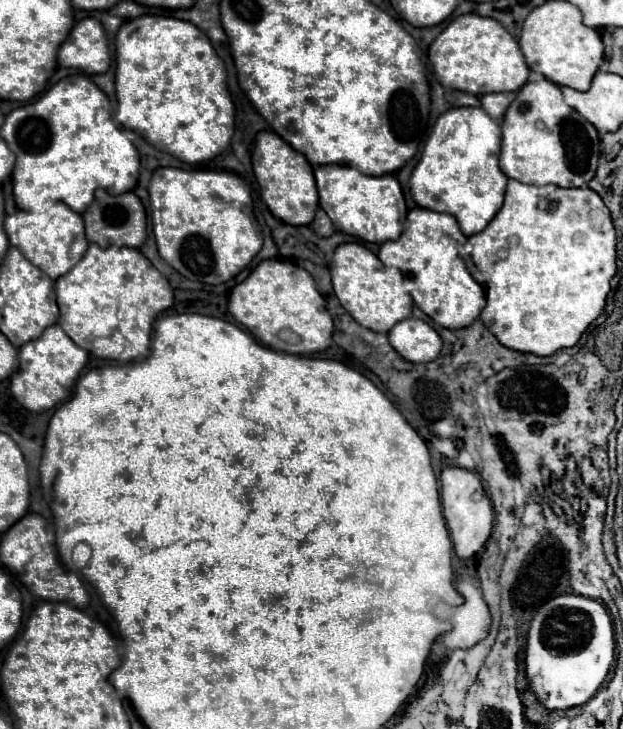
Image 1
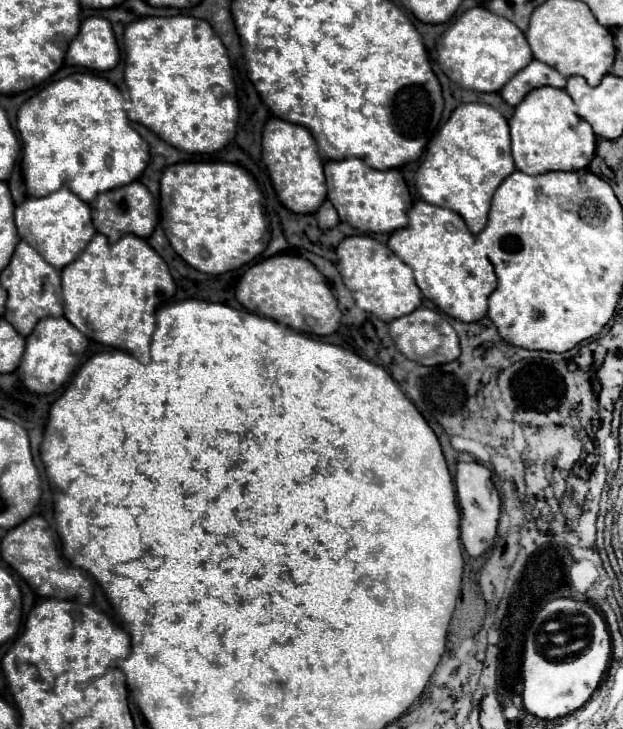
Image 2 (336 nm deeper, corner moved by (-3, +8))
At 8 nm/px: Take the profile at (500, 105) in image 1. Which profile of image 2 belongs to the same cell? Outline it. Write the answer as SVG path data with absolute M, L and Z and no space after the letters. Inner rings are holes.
M530 61L520 73L516 73L500 91L502 99L508 105L518 105L532 89L542 87L542 85L550 85L550 87L558 87L564 89L566 87L566 79L552 69L550 65L542 63L542 61Z

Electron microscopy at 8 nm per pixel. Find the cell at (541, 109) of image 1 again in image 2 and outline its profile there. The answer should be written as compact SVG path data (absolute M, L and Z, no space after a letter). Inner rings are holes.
M532 89L514 109L514 115L508 119L508 125L512 135L512 157L516 169L526 175L586 169L594 157L596 135L592 127L576 115L574 103L564 89Z

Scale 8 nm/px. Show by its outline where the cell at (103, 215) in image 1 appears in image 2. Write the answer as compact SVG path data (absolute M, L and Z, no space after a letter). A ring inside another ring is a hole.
M134 181L130 185L124 185L124 187L106 191L106 193L100 193L98 199L90 205L90 209L92 209L92 223L94 223L96 231L106 235L112 243L128 233L146 239L152 235L154 225L158 221L154 199L152 199L150 191L140 181Z

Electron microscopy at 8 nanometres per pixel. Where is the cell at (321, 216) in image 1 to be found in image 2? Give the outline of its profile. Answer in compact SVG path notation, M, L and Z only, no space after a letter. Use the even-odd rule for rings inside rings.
M324 201L324 203L320 205L320 209L316 211L316 221L318 221L320 229L332 229L332 227L336 227L336 225L340 223L338 213L336 213L336 209L332 207L330 201Z

